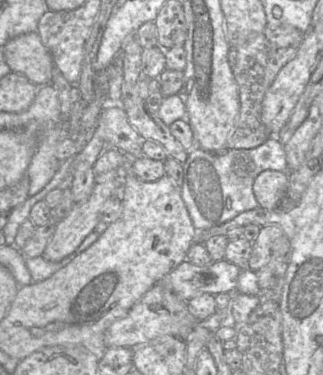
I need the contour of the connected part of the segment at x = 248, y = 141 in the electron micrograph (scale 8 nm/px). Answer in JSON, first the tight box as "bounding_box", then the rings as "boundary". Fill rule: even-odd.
{"bounding_box":[227,25,305,150],"boundary":[[[282,25],[275,29],[265,27],[251,41],[230,48],[228,57],[239,86],[240,113],[227,139],[228,150],[253,149],[262,145],[271,137],[261,121],[262,102],[280,70],[295,57],[304,36],[305,34],[290,25]]]}

